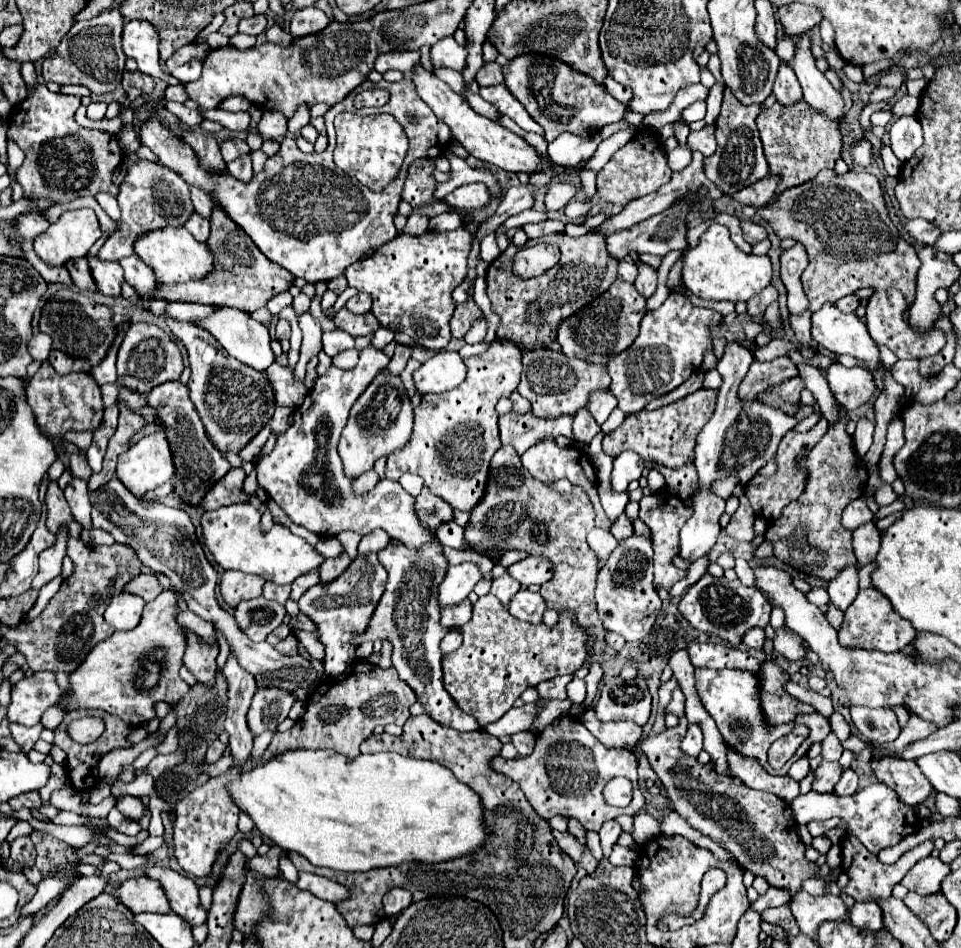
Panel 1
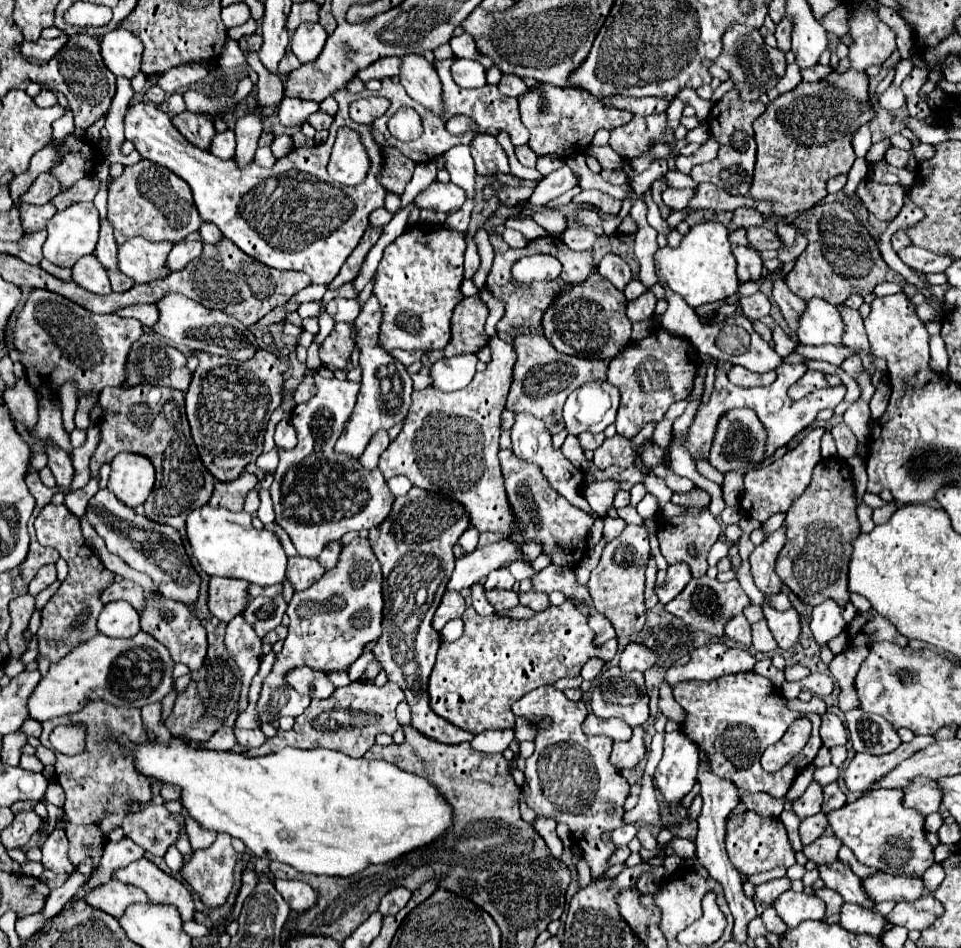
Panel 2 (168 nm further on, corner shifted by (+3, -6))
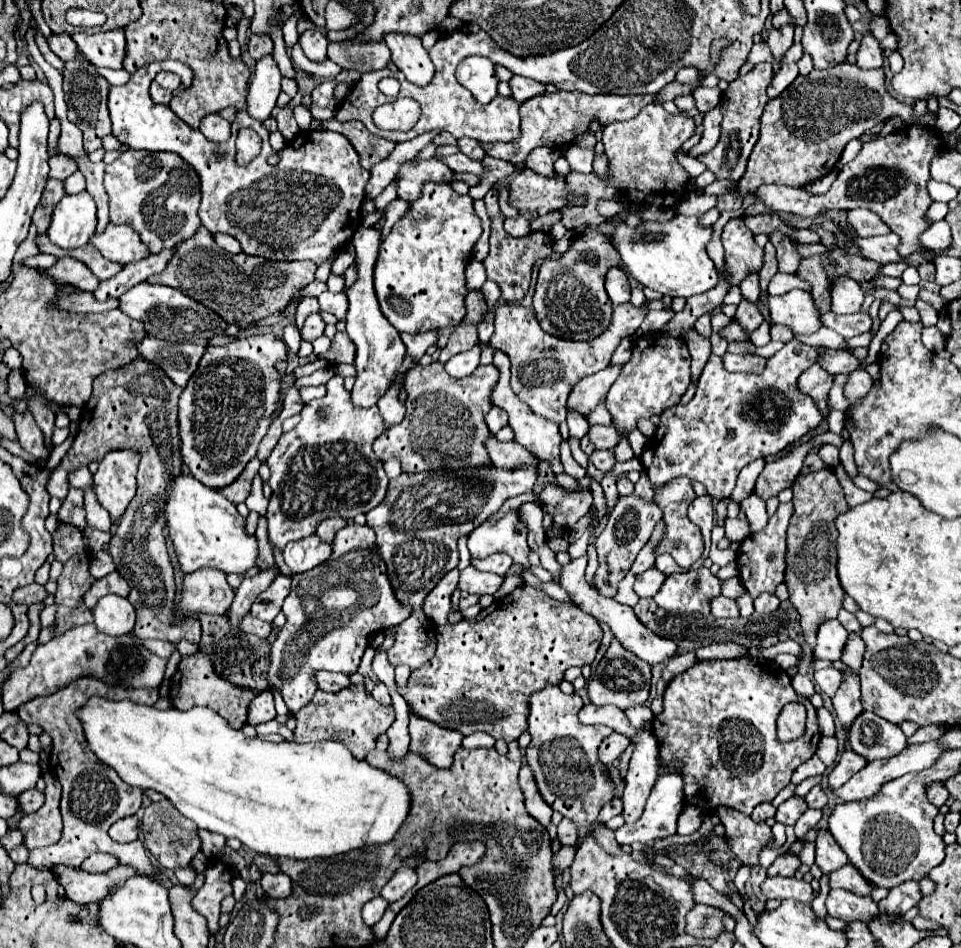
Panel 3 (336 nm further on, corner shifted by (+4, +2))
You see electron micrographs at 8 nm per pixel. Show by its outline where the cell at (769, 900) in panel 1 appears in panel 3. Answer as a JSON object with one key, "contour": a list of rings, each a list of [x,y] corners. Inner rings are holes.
{"contour":[[[779,855],[773,865],[767,869],[767,875],[769,877],[775,877],[775,875],[781,875],[781,877],[791,877],[797,869],[799,869],[801,861],[797,855]]]}

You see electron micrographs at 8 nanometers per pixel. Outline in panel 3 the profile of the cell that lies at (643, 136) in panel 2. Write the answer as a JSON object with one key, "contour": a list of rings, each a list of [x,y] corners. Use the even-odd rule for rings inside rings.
{"contour":[[[653,103],[639,111],[637,117],[627,121],[615,121],[607,127],[603,127],[603,145],[605,153],[609,157],[609,171],[607,179],[601,179],[597,173],[577,173],[571,171],[567,175],[567,183],[571,191],[585,191],[589,195],[589,203],[585,207],[571,207],[569,211],[561,211],[563,219],[561,223],[567,229],[575,229],[579,225],[597,227],[607,221],[597,211],[597,203],[601,199],[611,201],[607,197],[613,197],[621,191],[623,197],[627,197],[633,203],[641,205],[655,205],[655,207],[673,207],[689,193],[687,185],[691,181],[689,173],[679,165],[675,153],[681,149],[681,145],[695,133],[695,121],[685,115],[671,115],[661,105]]]}

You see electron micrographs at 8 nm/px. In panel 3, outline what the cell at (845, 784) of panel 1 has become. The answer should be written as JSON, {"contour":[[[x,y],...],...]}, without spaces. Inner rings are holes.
{"contour":[[[813,787],[807,795],[805,795],[805,803],[809,805],[809,807],[813,807],[813,809],[823,809],[825,807],[825,803],[827,803],[827,795],[825,795],[825,791],[823,791],[823,787]]]}

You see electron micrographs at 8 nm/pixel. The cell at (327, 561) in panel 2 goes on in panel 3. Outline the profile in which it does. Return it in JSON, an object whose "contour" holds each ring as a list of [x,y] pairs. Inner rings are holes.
{"contour":[[[329,517],[329,519],[323,519],[321,523],[319,523],[319,527],[317,527],[317,535],[321,537],[321,539],[325,539],[325,541],[333,541],[333,537],[335,537],[335,533],[341,529],[341,527],[345,527],[347,525],[347,521],[343,519],[343,517]]]}

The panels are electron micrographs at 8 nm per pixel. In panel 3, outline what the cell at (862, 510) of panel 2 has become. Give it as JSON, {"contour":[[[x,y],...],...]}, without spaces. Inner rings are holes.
{"contour":[[[841,465],[837,467],[837,475],[839,475],[839,481],[841,481],[841,485],[843,485],[845,499],[847,503],[849,503],[849,507],[855,507],[855,505],[859,505],[859,503],[865,503],[865,501],[869,501],[869,499],[873,497],[873,494],[863,491],[863,489],[859,489],[859,487],[855,487],[855,485],[851,483],[851,479],[847,477],[847,473],[843,471]]]}

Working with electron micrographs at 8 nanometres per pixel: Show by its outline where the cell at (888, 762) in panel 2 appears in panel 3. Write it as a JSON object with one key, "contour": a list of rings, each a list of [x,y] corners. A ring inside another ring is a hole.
{"contour":[[[845,751],[839,759],[839,763],[833,767],[833,771],[827,777],[829,787],[841,787],[845,781],[849,781],[857,771],[861,771],[867,765],[865,759],[859,755],[853,755],[853,751]]]}

